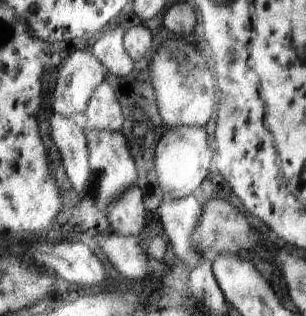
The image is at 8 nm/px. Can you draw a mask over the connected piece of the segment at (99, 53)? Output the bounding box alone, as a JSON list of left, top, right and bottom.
[92,26,132,76]

